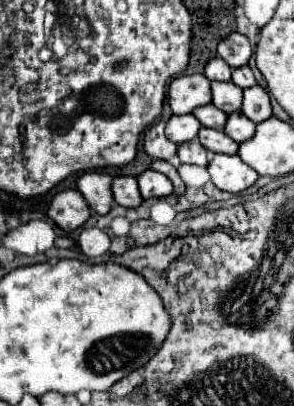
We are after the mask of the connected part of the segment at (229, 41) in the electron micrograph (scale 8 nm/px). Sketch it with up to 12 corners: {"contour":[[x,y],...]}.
{"contour":[[239,32],[217,46],[217,54],[231,66],[245,66],[251,44]]}

